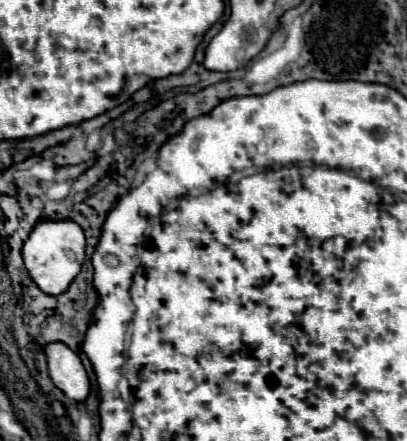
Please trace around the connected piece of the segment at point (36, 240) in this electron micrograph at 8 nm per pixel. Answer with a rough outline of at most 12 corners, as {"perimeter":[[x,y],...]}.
{"perimeter":[[39,219],[21,255],[31,279],[59,295],[81,271],[85,233]]}

